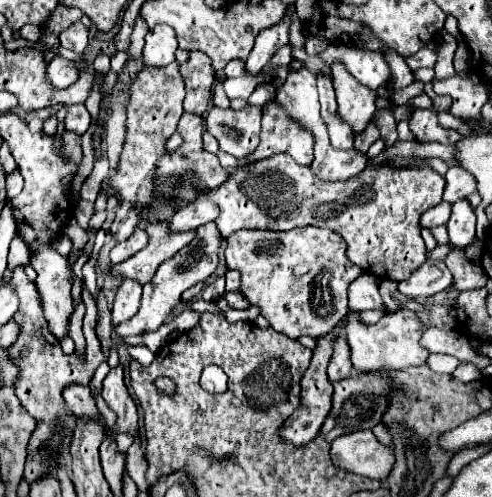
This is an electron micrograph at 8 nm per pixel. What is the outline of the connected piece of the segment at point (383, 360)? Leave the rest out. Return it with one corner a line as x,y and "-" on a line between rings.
414,311
388,313
376,325
358,323
358,313
350,313
346,325
346,339
350,345
350,359
356,373
366,375
382,369
404,369
410,365
424,365
430,351
420,343
422,333
424,333
424,325
422,321
418,321
418,315

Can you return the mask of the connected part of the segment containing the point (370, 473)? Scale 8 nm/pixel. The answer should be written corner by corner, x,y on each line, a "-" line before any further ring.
370,429
336,437
330,457
338,469
378,481
384,481
394,465
392,449
380,445

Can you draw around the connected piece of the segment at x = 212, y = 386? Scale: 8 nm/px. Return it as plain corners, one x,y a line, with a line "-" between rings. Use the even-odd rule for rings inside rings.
210,365
202,371
202,379
200,379
200,385
208,391
208,393
224,393
226,391
226,373
222,373
220,367
216,365

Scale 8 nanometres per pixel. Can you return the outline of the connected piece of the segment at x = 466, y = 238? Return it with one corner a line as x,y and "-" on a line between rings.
458,199
452,205
452,217
448,221
450,243
464,249
476,239
476,213
468,199

